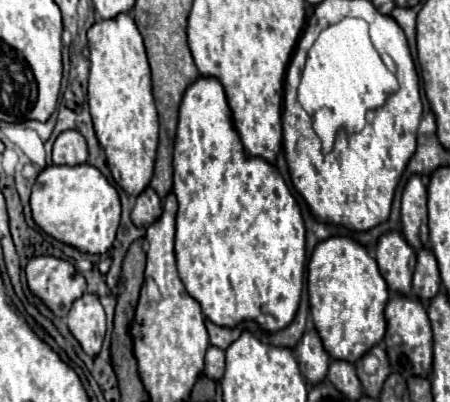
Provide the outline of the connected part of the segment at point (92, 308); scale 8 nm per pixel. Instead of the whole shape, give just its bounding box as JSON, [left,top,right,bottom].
[66,292,106,356]

